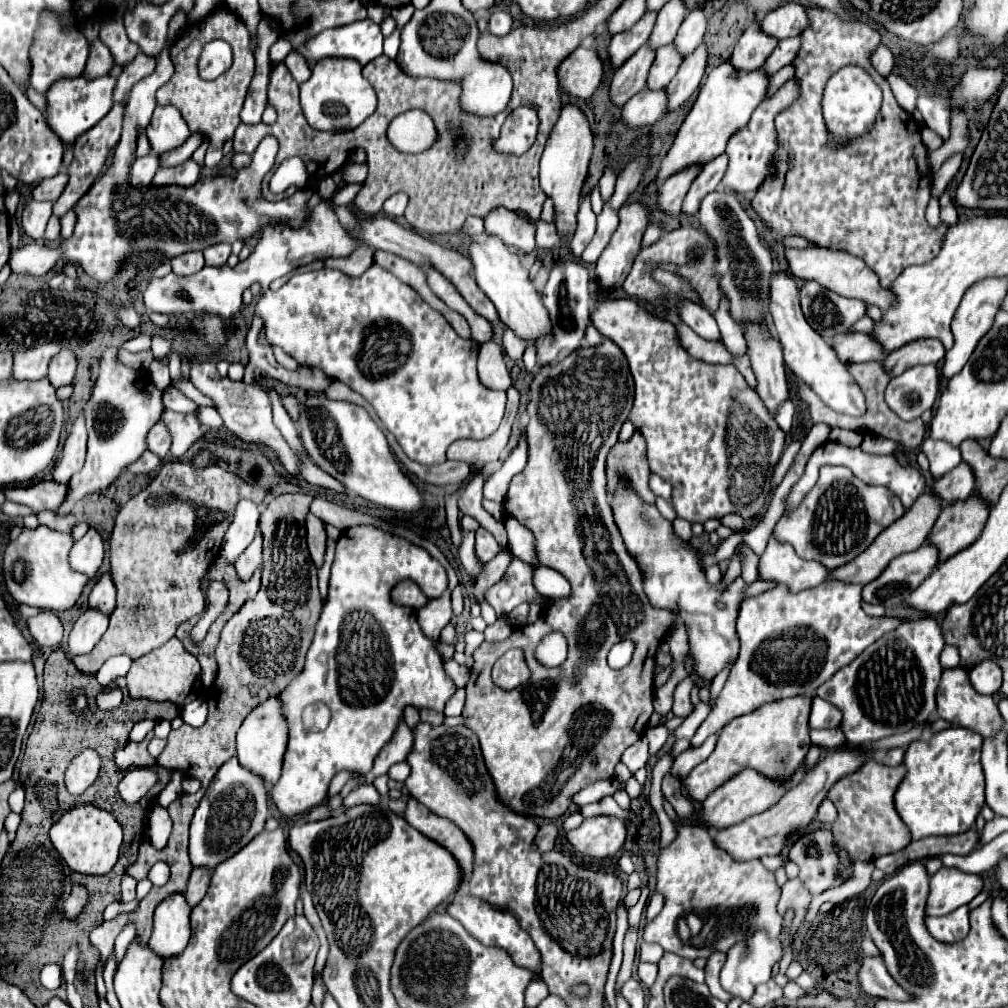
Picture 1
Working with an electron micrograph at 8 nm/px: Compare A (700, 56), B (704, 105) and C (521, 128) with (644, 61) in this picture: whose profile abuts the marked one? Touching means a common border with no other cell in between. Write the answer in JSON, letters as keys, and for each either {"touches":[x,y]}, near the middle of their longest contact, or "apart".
{"A":"apart","B":"apart","C":"apart"}

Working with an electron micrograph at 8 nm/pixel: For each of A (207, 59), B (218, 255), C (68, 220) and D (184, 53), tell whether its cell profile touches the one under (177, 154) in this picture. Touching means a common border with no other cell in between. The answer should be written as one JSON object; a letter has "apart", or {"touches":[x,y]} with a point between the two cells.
{"A":"apart","B":"apart","C":"apart","D":{"touches":[200,133]}}

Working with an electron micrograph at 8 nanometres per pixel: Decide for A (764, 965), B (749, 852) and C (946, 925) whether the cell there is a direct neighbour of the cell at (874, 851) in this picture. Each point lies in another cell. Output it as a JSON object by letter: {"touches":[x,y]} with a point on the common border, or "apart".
{"A":"apart","B":{"touches":[850,774]},"C":"apart"}

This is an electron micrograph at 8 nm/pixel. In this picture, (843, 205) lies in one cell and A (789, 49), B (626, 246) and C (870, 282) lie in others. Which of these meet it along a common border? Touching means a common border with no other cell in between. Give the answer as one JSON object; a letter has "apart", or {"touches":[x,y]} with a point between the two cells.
{"A":{"touches":[797,49]},"B":"apart","C":{"touches":[860,259]}}

